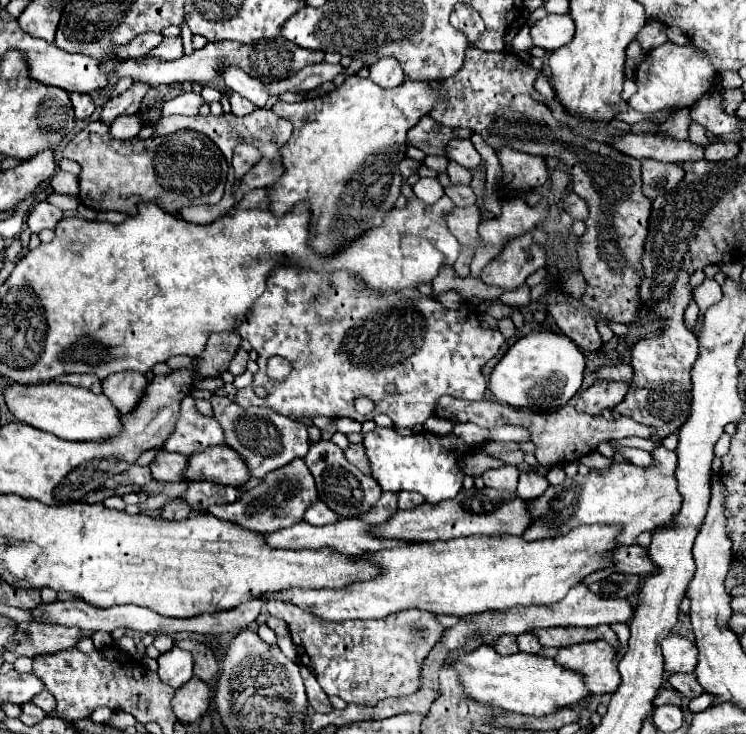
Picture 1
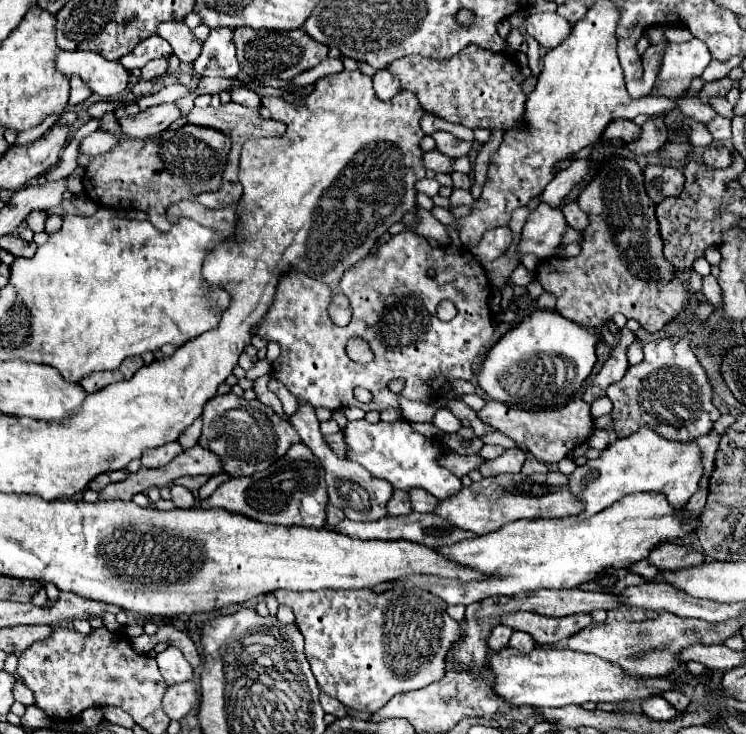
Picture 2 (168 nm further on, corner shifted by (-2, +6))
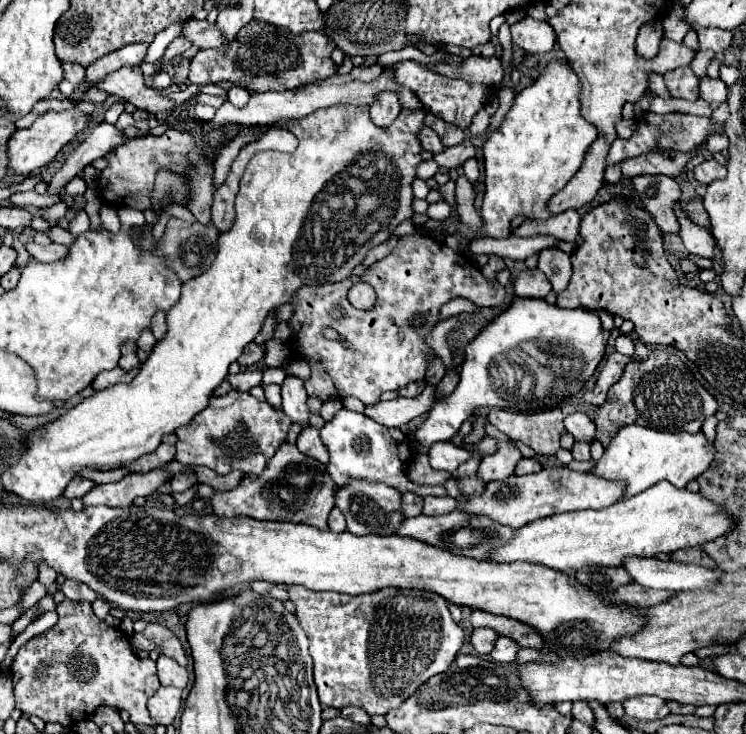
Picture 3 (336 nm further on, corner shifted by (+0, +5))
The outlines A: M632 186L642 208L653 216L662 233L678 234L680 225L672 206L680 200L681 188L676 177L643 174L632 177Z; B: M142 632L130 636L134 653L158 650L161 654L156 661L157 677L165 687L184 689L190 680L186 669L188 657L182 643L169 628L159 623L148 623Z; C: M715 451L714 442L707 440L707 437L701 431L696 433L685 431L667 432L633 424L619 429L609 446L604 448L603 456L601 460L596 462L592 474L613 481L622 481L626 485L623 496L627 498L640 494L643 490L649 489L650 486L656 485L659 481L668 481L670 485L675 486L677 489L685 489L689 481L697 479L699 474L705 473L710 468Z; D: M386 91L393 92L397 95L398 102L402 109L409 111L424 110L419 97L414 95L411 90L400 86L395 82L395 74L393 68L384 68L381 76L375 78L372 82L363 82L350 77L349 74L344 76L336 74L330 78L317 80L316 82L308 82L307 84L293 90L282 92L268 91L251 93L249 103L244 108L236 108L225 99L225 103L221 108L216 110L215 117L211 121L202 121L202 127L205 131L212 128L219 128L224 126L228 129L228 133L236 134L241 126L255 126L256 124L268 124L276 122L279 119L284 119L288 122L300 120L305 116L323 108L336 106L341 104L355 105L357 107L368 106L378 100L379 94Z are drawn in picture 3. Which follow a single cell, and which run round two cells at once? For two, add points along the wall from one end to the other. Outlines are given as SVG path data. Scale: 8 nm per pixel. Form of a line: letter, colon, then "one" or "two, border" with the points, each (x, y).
A: one
B: two, border (161, 655), (172, 657), (185, 667)
C: one
D: one

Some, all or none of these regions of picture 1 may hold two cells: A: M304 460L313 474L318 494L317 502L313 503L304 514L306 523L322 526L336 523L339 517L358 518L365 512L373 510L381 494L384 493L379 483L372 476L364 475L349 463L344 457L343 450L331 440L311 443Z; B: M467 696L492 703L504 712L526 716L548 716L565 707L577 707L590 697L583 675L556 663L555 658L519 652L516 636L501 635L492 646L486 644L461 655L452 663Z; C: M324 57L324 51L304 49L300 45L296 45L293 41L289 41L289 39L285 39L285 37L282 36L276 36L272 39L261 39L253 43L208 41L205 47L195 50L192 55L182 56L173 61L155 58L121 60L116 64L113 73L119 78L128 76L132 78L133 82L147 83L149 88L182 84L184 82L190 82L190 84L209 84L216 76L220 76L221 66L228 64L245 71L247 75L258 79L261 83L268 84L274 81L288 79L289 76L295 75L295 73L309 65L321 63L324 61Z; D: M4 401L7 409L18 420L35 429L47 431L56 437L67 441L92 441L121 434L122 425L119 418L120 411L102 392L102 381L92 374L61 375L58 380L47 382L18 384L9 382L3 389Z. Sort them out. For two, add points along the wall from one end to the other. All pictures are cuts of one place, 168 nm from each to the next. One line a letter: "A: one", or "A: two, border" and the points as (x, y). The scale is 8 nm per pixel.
A: two, border (318, 500), (320, 499), (324, 502), (339, 516)
B: two, border (492, 645), (498, 652), (504, 655), (518, 652)
C: one
D: two, border (57, 381), (83, 386), (95, 393), (101, 392)

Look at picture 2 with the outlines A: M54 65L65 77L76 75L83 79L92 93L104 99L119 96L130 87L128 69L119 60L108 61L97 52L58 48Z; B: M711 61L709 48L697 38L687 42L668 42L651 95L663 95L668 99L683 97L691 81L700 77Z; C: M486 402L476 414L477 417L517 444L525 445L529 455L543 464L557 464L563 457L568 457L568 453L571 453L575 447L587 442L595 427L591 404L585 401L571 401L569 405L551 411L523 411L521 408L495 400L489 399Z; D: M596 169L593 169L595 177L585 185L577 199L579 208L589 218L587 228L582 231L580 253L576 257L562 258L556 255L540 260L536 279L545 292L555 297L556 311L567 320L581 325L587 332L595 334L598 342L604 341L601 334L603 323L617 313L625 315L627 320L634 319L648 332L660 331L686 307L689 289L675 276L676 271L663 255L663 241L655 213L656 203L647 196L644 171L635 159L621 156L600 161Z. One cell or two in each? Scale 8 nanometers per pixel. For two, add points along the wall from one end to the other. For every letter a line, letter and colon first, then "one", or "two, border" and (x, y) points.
A: one
B: one
C: one
D: one

